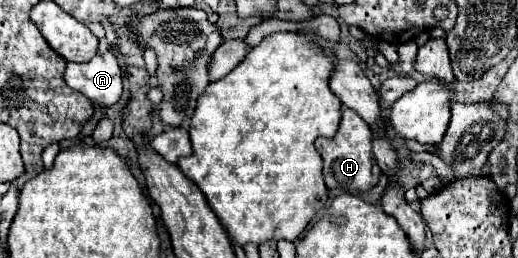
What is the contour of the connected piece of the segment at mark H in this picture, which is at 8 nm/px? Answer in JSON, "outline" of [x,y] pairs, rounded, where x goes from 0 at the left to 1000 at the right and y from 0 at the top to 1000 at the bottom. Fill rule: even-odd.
{"outline":[[[662,422],[662,453],[647,531],[639,539],[616,531],[608,547],[608,570],[627,624],[624,678],[627,678],[627,717],[635,733],[654,725],[654,733],[678,733],[678,740],[712,740],[716,725],[728,717],[736,686],[736,655],[716,585],[716,500],[708,492],[708,477],[701,477],[701,461],[685,430]]]}

